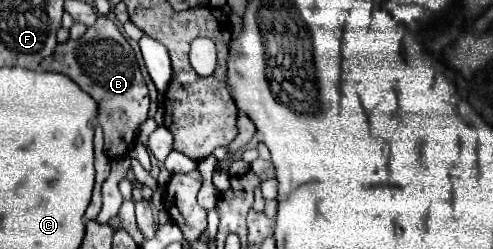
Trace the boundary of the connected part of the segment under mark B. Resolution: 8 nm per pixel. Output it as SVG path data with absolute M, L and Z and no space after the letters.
M100 17L100 23L86 29L80 39L68 39L58 45L56 51L42 61L42 71L62 73L70 77L80 89L84 89L98 103L98 121L104 129L104 155L108 159L118 159L128 153L130 145L136 141L140 125L148 117L148 87L138 69L134 49L120 33L116 23L108 17Z

